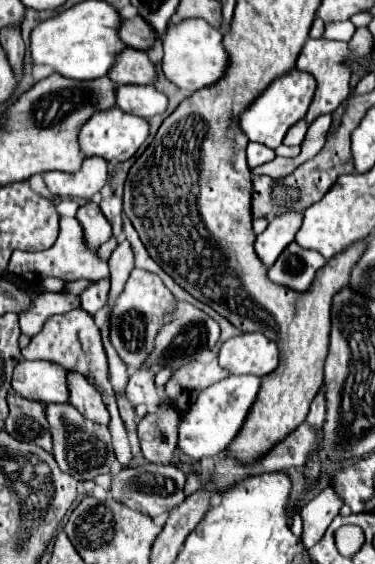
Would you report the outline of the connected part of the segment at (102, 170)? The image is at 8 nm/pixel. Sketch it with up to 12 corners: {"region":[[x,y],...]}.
{"region":[[85,158],[75,174],[47,172],[55,196],[91,200],[109,182],[109,164]]}

